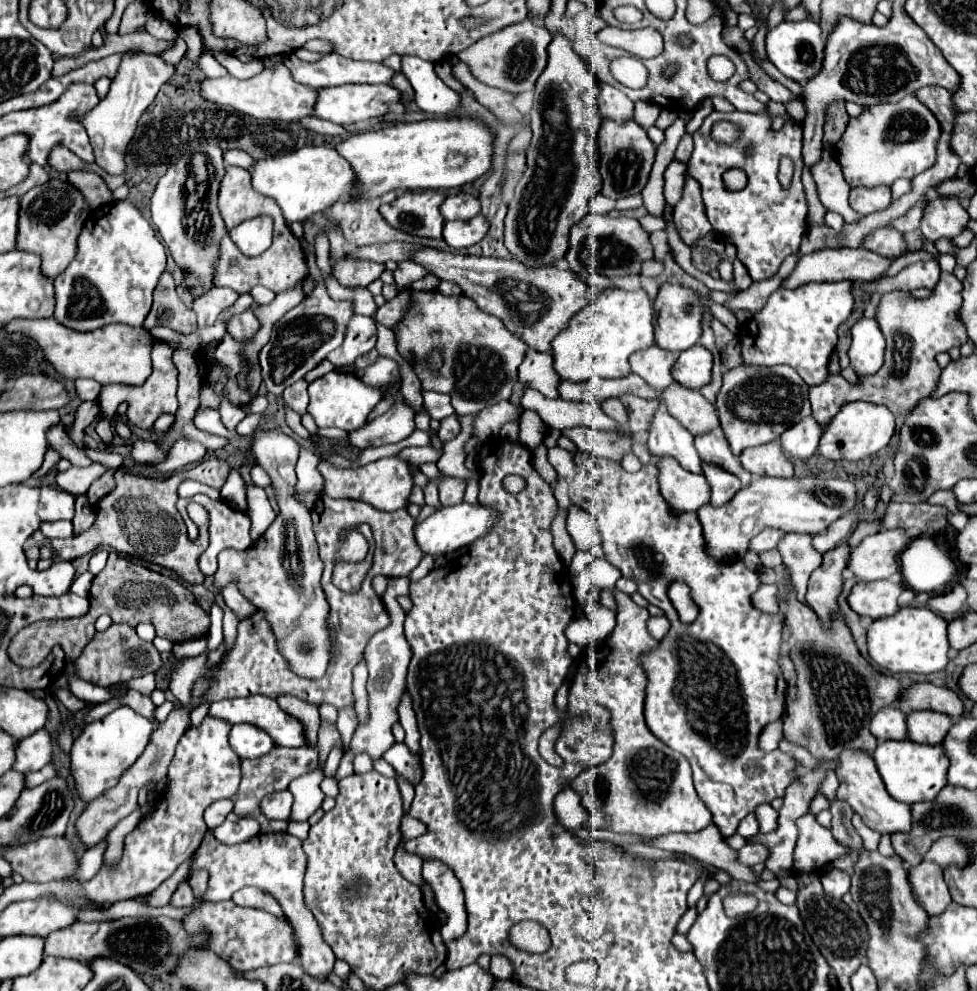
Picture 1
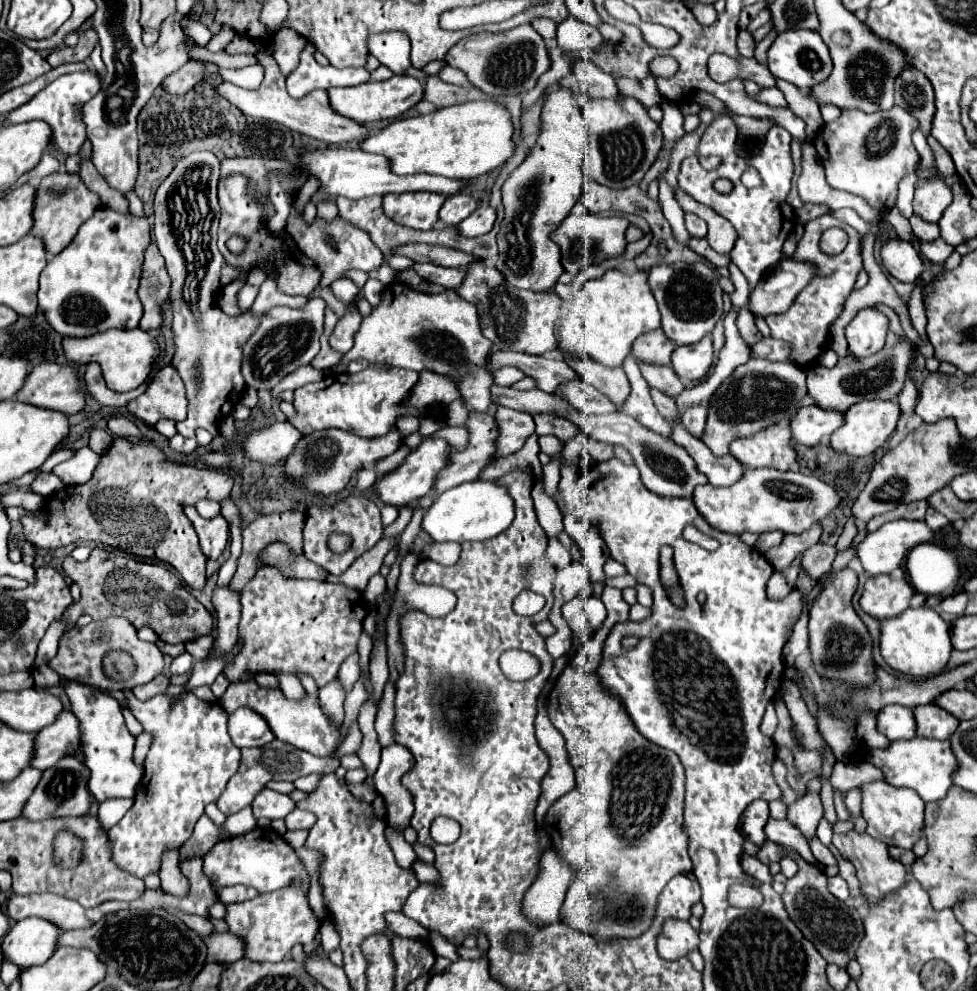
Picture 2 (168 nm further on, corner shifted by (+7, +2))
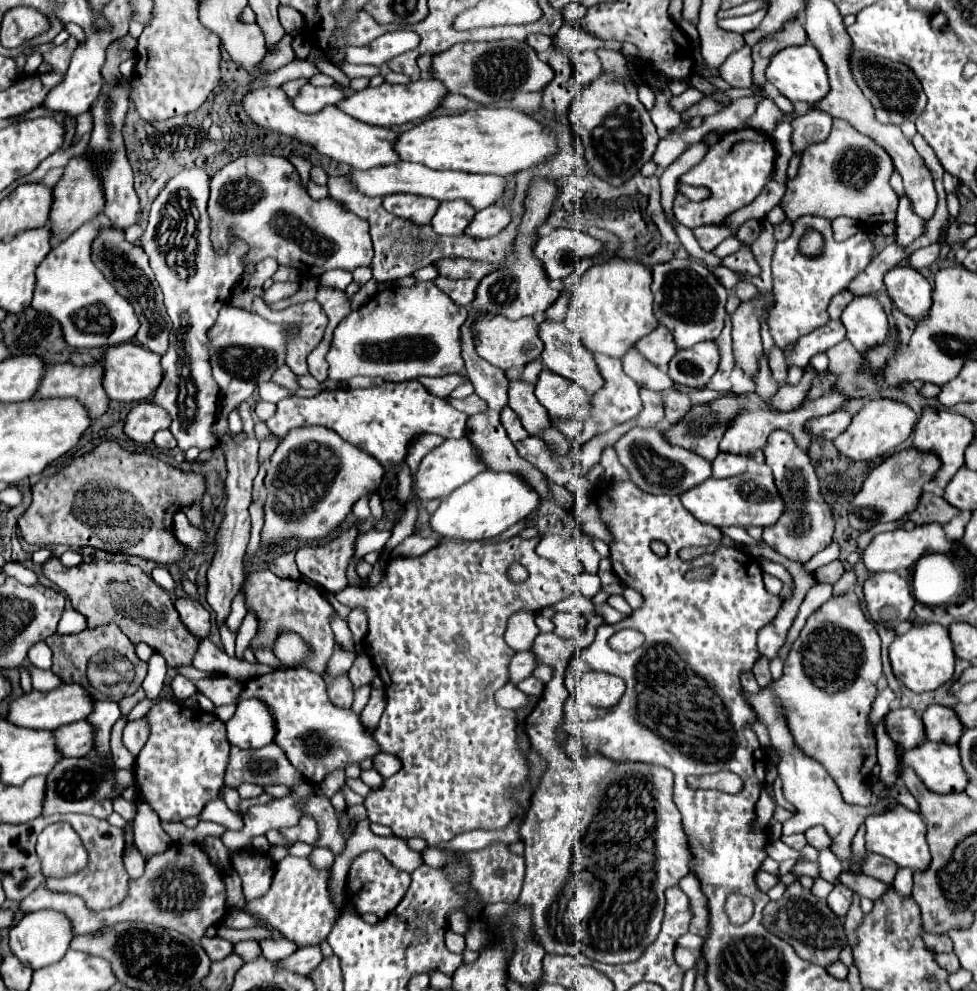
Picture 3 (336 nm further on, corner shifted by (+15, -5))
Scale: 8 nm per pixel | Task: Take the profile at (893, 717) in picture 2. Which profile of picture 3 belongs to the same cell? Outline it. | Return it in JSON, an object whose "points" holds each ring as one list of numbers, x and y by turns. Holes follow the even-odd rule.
{"points":[[912,708,890,710,884,716,884,724,892,742,904,750,914,748,924,736,924,724,920,718,916,718]]}

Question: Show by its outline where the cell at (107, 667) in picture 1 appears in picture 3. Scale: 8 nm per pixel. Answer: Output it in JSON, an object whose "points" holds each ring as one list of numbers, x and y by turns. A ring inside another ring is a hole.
{"points":[[112,622,112,624,104,624,100,628,86,628,78,634,52,634,46,644,50,646,52,654,54,654,54,664,52,664,52,672,58,674,66,684,80,684,80,686,88,686,88,680,86,680,86,664,88,664,88,658,100,650,116,650,120,654,124,654,132,664,134,664,134,670,136,670,136,676,134,676,134,682,130,684,128,688,128,694,134,694,140,686,142,686,142,680,148,672,148,664,142,662,136,652,134,652,134,644,128,640,128,636]]}

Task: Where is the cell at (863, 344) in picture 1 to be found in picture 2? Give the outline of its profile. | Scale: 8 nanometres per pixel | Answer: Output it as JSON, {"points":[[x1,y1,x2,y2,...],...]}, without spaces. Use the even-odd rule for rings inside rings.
{"points":[[866,307,856,313,856,317,846,327,848,349,858,359,874,355,884,347,888,335,888,317,876,307]]}

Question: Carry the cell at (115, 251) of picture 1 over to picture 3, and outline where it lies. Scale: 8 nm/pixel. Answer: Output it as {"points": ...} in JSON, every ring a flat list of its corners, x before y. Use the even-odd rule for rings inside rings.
{"points":[[86,222,70,238,52,248,36,268,32,308,54,318,62,326,66,344,76,350,128,342,140,326,134,308,116,292,114,286,110,286,104,274,100,274,100,268,92,262,92,242,96,232,100,232,100,226,96,222]]}

